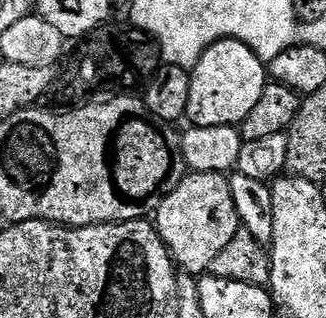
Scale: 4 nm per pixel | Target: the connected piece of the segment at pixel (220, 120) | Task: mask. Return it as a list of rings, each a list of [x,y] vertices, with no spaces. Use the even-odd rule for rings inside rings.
[[[217,40],[199,58],[189,77],[191,95],[187,98],[185,116],[195,128],[207,126],[240,126],[251,110],[263,98],[267,83],[266,61],[259,59],[243,42]]]

